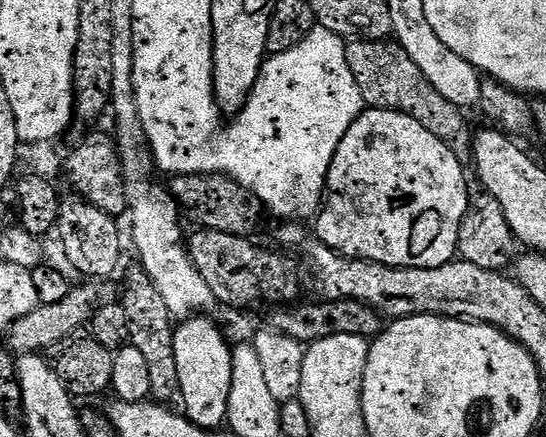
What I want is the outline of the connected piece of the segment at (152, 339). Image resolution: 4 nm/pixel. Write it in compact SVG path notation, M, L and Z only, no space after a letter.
M134 264L134 267L127 272L126 291L120 297L120 303L127 312L129 345L141 352L144 355L144 361L148 364L148 376L152 380L151 395L159 403L169 403L171 401L169 398L178 394L176 348L174 347L176 326L168 312L168 304L164 304L156 284L152 284L148 272L142 270L141 265Z

